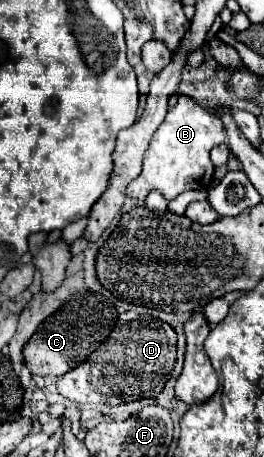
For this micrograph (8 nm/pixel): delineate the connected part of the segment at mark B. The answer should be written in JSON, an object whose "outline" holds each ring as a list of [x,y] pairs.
{"outline":[[[171,94],[169,112],[159,130],[153,134],[151,144],[143,158],[141,174],[127,186],[127,198],[133,200],[135,206],[145,204],[149,192],[157,190],[167,202],[185,190],[207,190],[213,184],[213,162],[209,152],[215,144],[223,144],[227,138],[223,124],[205,108],[201,108],[187,94]]]}

